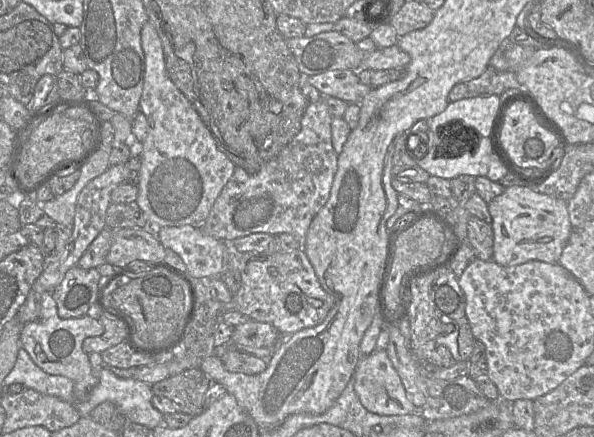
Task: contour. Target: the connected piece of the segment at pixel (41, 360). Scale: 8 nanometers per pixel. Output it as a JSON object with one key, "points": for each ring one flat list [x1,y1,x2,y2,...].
{"points":[[45,292,41,298,40,318,24,324,21,329,20,347,28,352,33,362,44,372,72,380,76,400,85,401,98,384,99,378,97,371,90,365,88,353,83,350,82,343,85,338,100,336,103,332,102,323,88,314,79,318,61,318,52,292]]}

